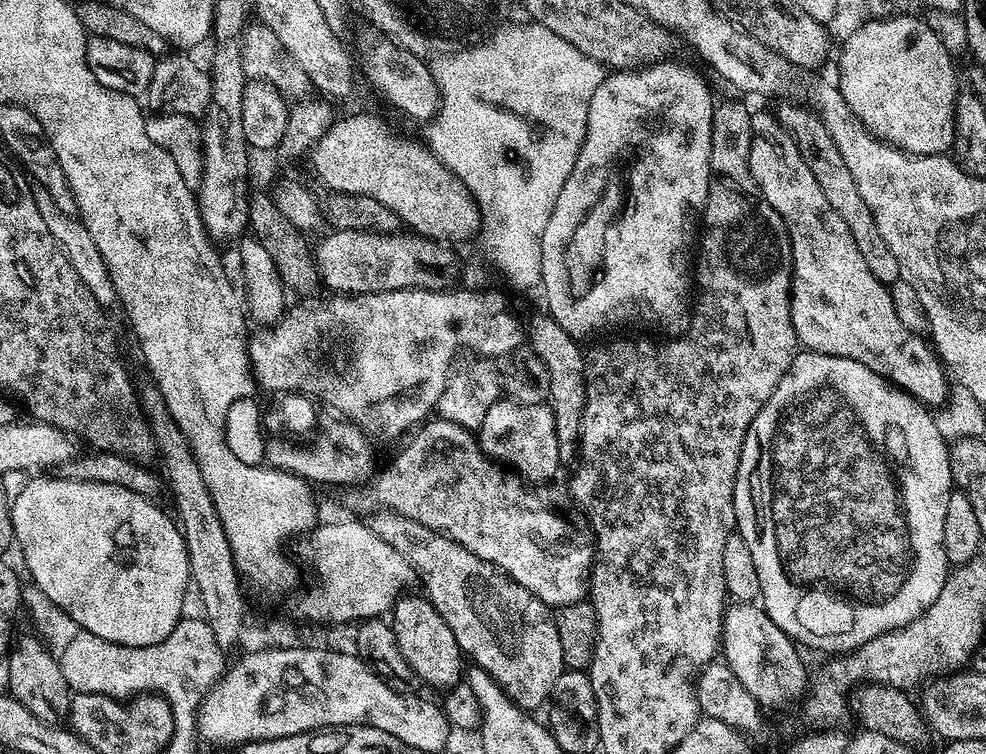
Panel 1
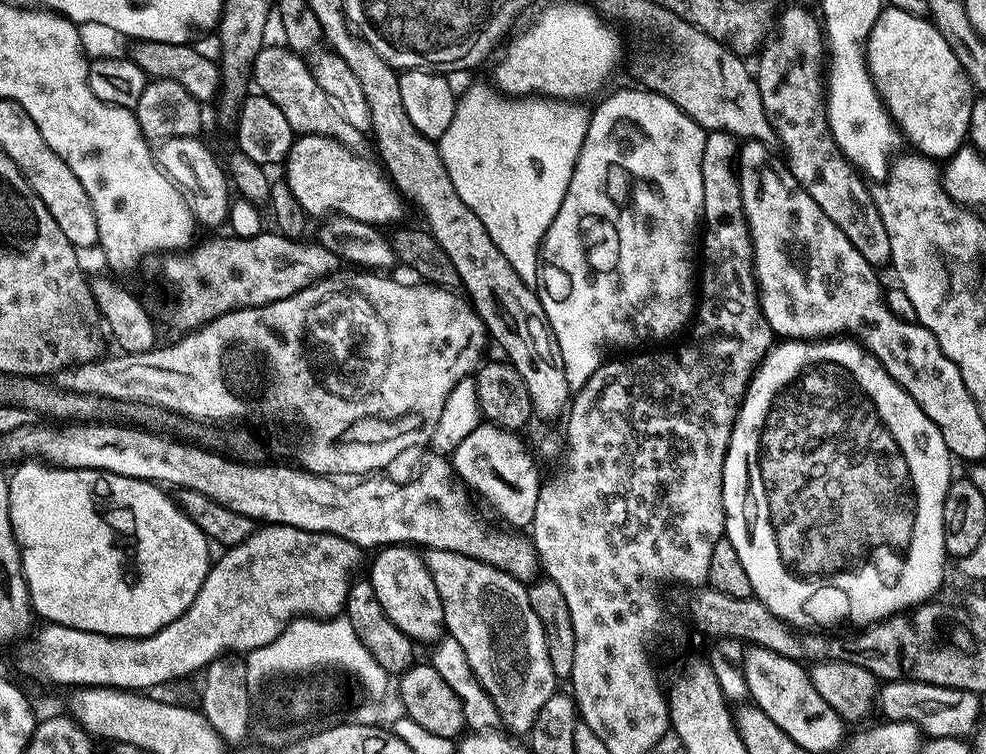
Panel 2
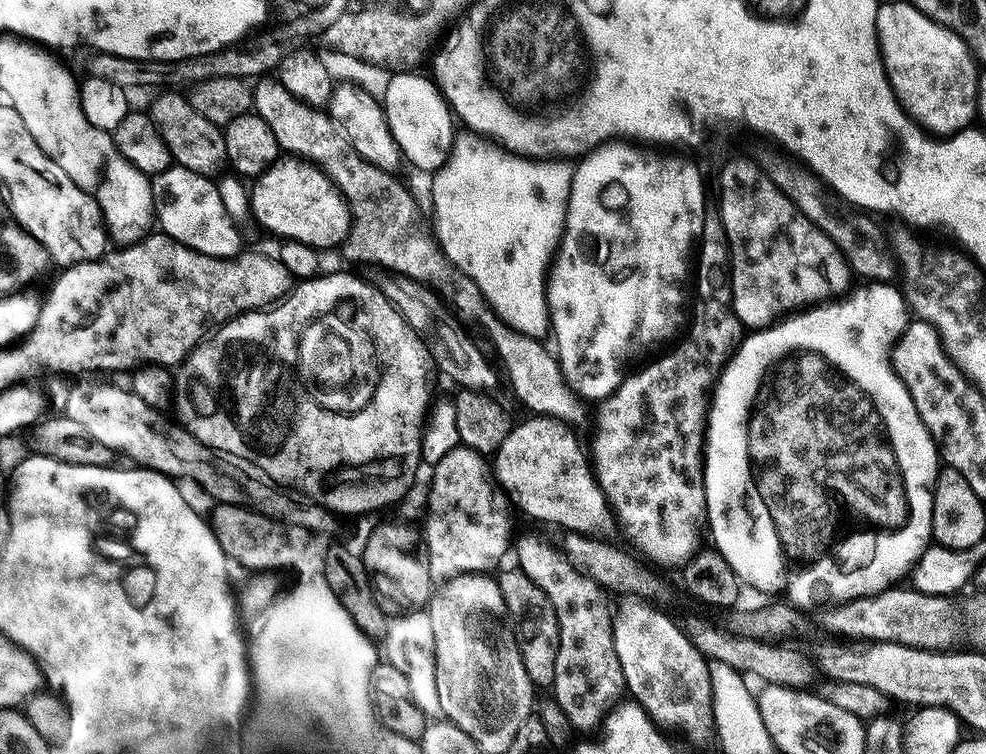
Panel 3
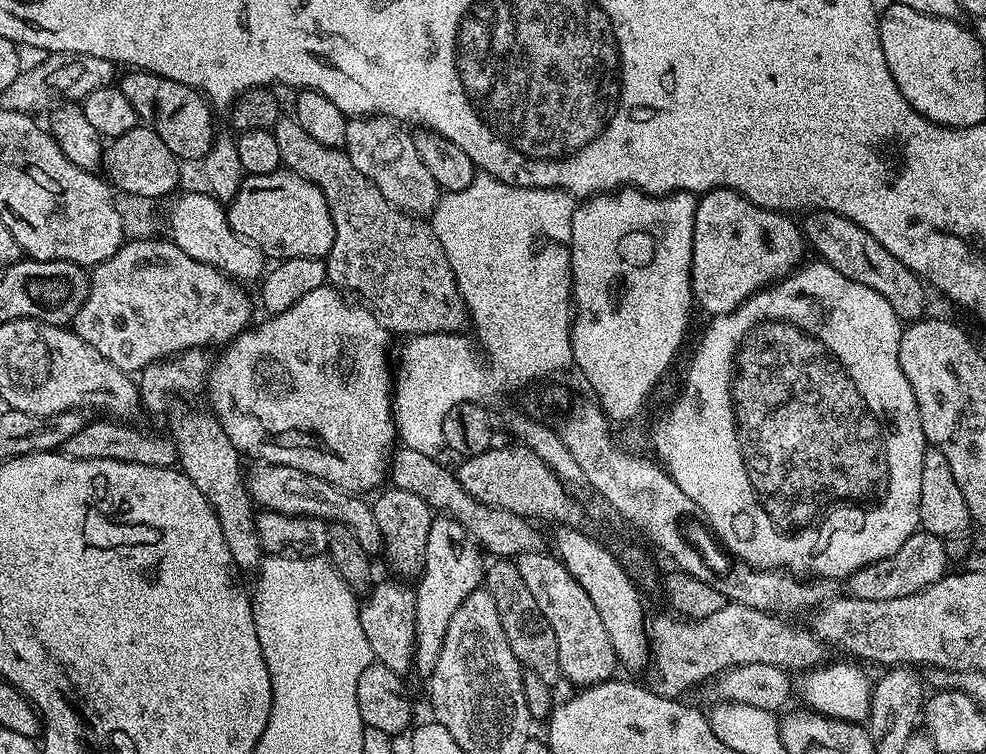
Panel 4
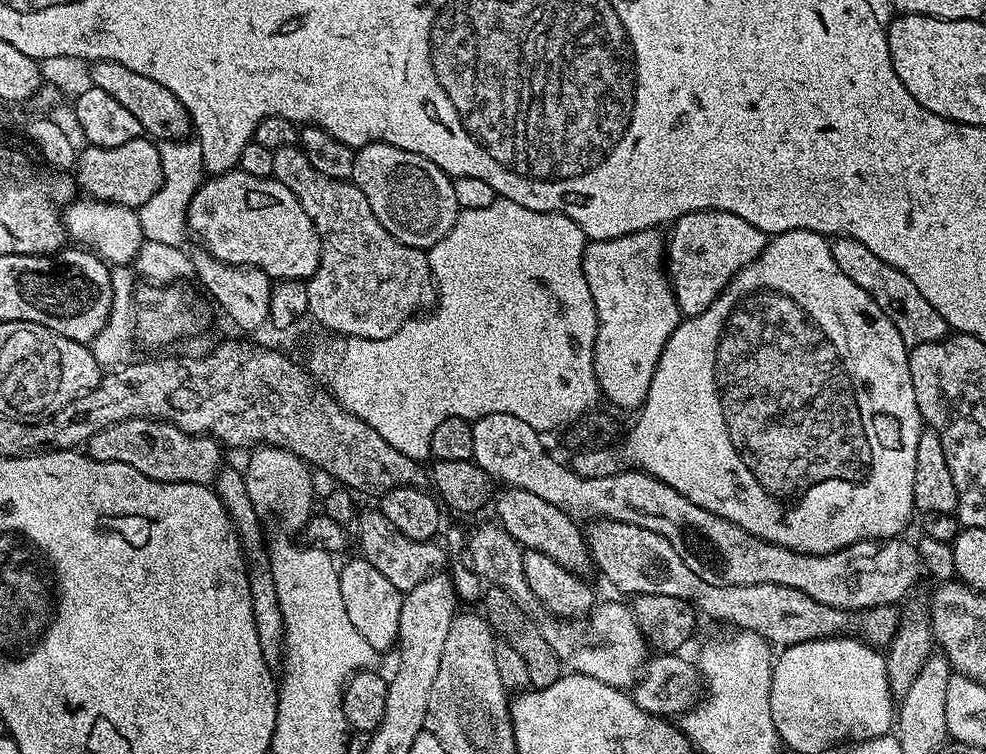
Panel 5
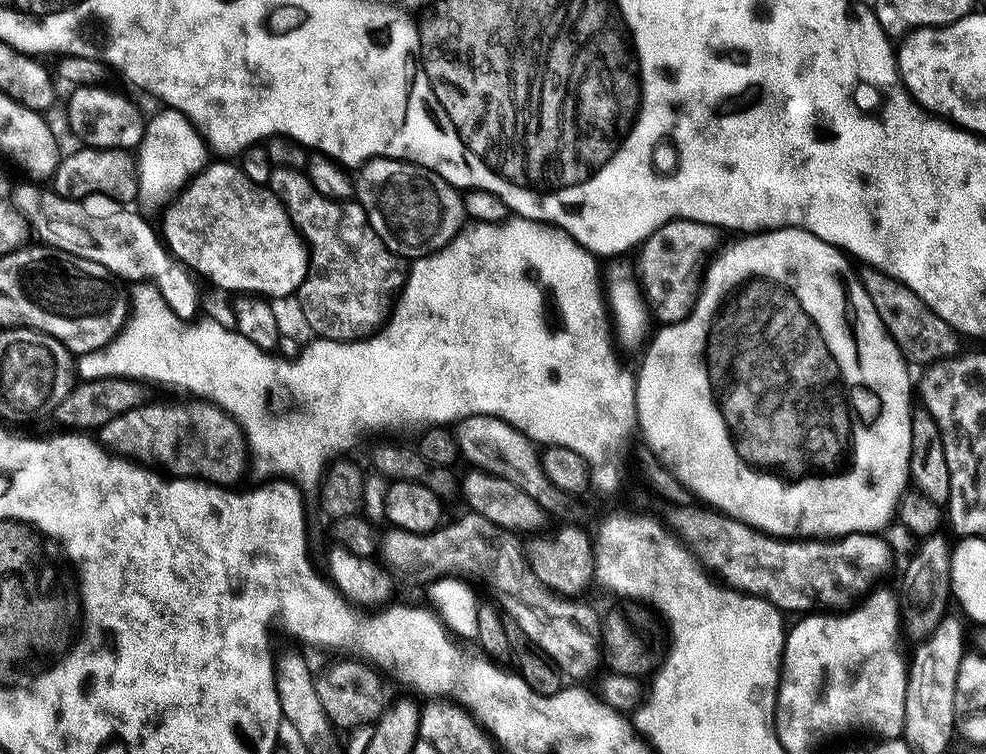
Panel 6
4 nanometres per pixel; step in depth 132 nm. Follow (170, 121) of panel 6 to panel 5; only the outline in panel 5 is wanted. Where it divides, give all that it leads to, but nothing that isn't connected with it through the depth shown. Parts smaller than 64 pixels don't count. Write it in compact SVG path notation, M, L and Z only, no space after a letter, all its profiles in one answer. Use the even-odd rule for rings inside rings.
M165 139L163 143L159 145L162 182L160 189L138 209L140 229L144 231L144 240L181 247L188 225L188 207L206 176L204 159L199 143L195 139Z

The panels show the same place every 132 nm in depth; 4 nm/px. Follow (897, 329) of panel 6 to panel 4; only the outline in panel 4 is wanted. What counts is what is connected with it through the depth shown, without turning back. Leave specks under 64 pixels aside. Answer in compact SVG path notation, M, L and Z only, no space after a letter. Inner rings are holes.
M812 210L804 218L802 231L807 247L811 251L813 248L823 263L834 266L838 274L862 286L870 286L870 290L882 294L882 298L890 302L894 314L901 322L915 322L925 315L924 281L902 262L898 262L898 258L894 258L894 254L890 254L890 250L886 250L886 246L882 246L882 242L878 242L874 234L862 230L862 226L850 222L850 218L840 216L836 212Z

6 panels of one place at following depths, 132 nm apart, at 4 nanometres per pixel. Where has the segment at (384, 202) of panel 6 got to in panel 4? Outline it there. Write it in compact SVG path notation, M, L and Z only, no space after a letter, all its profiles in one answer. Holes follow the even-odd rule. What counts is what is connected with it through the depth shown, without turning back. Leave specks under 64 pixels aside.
M386 116L349 119L343 151L348 153L350 162L354 162L354 170L378 186L386 202L413 218L428 218L440 203L442 189L437 186L434 174L426 168L426 162L422 162L413 133L404 128L407 127Z

